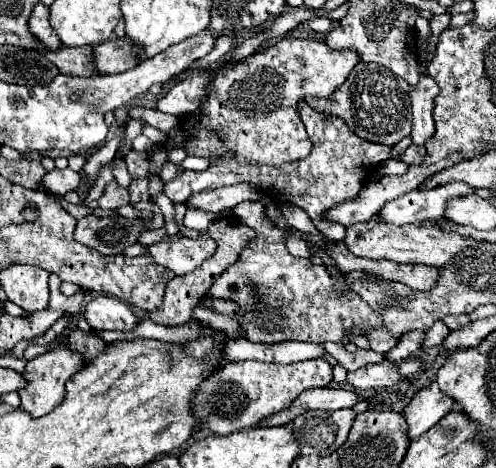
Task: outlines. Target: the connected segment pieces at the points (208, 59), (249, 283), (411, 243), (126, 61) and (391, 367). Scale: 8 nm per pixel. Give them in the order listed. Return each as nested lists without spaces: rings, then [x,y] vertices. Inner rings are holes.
[[[224,35],[217,40],[215,48],[210,54],[193,62],[189,67],[189,70],[196,70],[198,68],[208,68],[215,65],[224,55],[226,55],[231,46],[233,45],[233,36]]]
[[[246,201],[236,205],[234,215],[252,231],[256,237],[242,249],[238,261],[230,265],[208,289],[206,299],[216,301],[234,301],[236,315],[228,317],[214,311],[210,305],[196,305],[194,317],[214,331],[224,331],[228,337],[240,337],[258,343],[282,343],[282,341],[310,341],[310,343],[326,343],[340,341],[344,337],[344,329],[348,327],[368,327],[370,347],[376,353],[386,353],[394,347],[394,339],[382,327],[382,319],[370,311],[366,303],[354,293],[348,291],[338,295],[332,289],[330,273],[324,265],[314,265],[310,259],[298,259],[286,249],[286,231],[278,229],[270,219],[266,219],[264,205],[260,201]]]
[[[370,219],[366,223],[354,223],[354,225],[346,227],[344,243],[346,243],[348,251],[352,251],[354,255],[358,255],[362,259],[388,259],[388,261],[396,261],[396,263],[424,263],[424,265],[432,265],[432,267],[442,267],[458,251],[478,245],[478,241],[474,241],[474,239],[466,239],[456,233],[448,233],[448,231],[442,231],[432,225],[398,227],[398,225],[380,223],[376,219]]]
[[[110,39],[92,49],[92,63],[98,73],[122,73],[138,65],[134,59],[134,43],[130,39]]]
[[[382,361],[378,365],[366,365],[346,375],[346,383],[354,389],[382,389],[394,385],[400,379],[402,377],[398,375],[398,365],[388,361]]]

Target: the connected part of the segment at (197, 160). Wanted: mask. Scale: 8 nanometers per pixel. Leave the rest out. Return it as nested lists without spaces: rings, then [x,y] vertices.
[[[187,156],[182,161],[185,170],[203,171],[210,166],[210,161],[203,157]]]

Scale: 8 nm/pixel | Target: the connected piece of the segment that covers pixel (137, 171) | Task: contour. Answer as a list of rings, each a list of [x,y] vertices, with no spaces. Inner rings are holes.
[[[130,151],[126,157],[126,167],[132,179],[142,179],[148,177],[148,153],[138,153],[138,151]]]

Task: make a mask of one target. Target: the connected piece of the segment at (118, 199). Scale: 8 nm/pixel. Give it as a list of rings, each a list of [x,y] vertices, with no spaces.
[[[116,181],[108,183],[104,189],[104,195],[98,199],[98,205],[104,209],[118,209],[118,207],[124,207],[128,203],[130,203],[128,189],[120,187]]]

